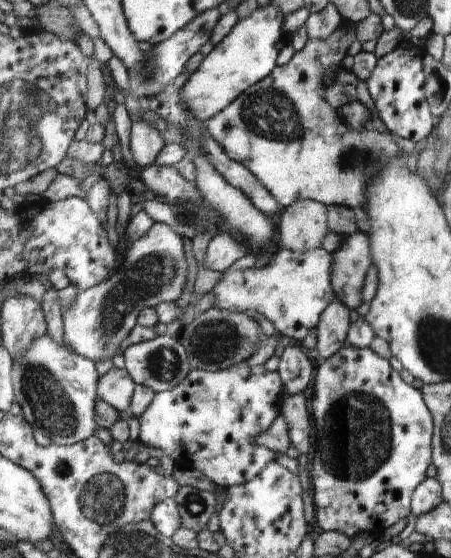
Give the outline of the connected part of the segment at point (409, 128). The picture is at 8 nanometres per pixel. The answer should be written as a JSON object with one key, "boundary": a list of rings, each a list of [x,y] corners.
{"boundary":[[[401,45],[378,57],[375,68],[366,80],[381,122],[392,134],[409,138],[416,143],[425,140],[435,124],[435,117],[424,96],[423,84],[426,78],[422,69],[423,54],[421,49]]]}

